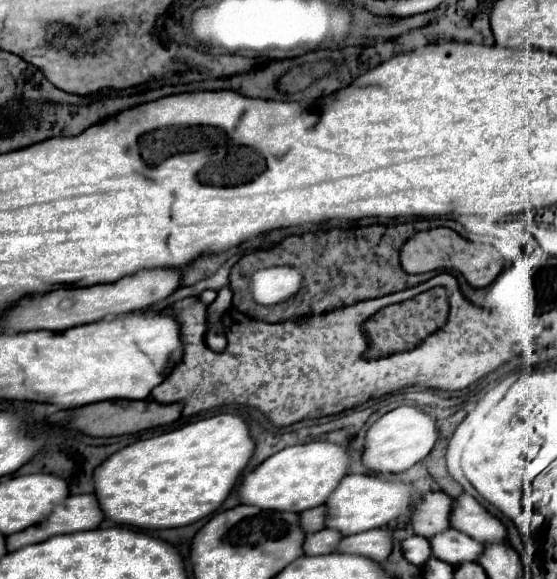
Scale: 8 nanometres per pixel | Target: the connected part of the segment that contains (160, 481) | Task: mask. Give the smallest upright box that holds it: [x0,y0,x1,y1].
[94,413,254,529]

